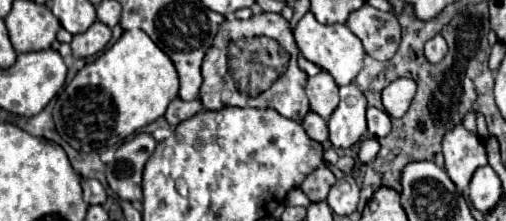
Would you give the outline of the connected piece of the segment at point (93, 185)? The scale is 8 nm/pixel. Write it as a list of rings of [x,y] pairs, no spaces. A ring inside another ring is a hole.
[[[81,179],[81,187],[83,187],[83,199],[87,205],[103,205],[105,203],[107,193],[97,179]]]

